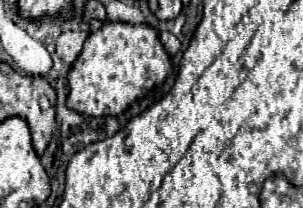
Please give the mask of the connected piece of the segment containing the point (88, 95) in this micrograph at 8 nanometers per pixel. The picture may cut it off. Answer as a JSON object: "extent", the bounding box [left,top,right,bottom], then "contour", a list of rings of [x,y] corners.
{"extent":[67,22,171,116],"contour":[[[107,22],[89,34],[83,52],[67,74],[67,106],[87,116],[119,116],[147,90],[165,82],[171,74],[171,58],[149,24]]]}

